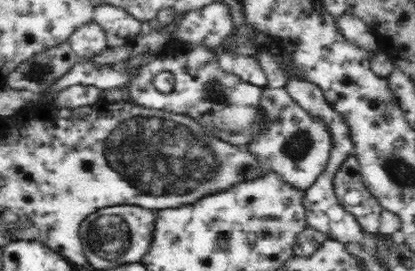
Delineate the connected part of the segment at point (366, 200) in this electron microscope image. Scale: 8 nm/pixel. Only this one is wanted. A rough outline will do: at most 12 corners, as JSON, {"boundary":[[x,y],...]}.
{"boundary":[[354,155],[334,179],[336,196],[362,230],[376,233],[383,207]]}

